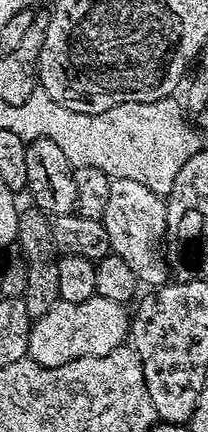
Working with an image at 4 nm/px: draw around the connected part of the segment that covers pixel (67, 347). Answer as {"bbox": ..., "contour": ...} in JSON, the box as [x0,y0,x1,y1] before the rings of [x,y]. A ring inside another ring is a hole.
{"bbox":[28,294,131,367],"contour":[[[98,294],[93,295],[88,301],[76,301],[75,303],[59,301],[52,309],[48,309],[48,313],[44,313],[39,319],[31,322],[28,337],[29,358],[45,367],[55,367],[80,357],[104,357],[127,342],[131,316],[128,311],[126,315],[126,310],[127,308],[123,304],[108,301],[108,297],[100,297]]]}

